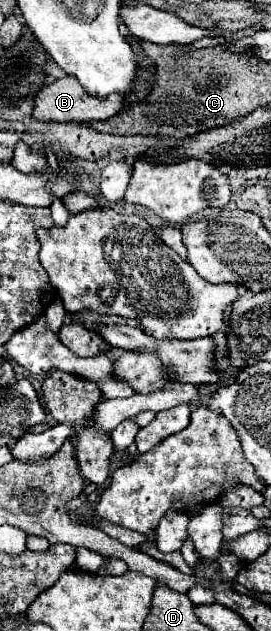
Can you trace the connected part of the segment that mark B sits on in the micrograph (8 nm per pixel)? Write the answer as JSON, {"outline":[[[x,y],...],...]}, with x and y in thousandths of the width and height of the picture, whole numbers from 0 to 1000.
{"outline":[[[258,119],[236,125],[214,125],[185,135],[170,135],[133,154],[125,154],[125,179],[118,185],[162,195],[325,195],[325,192],[391,192],[413,182],[428,182],[458,166],[450,151],[406,151],[406,154],[332,154],[317,144],[288,135],[288,128]]]}

